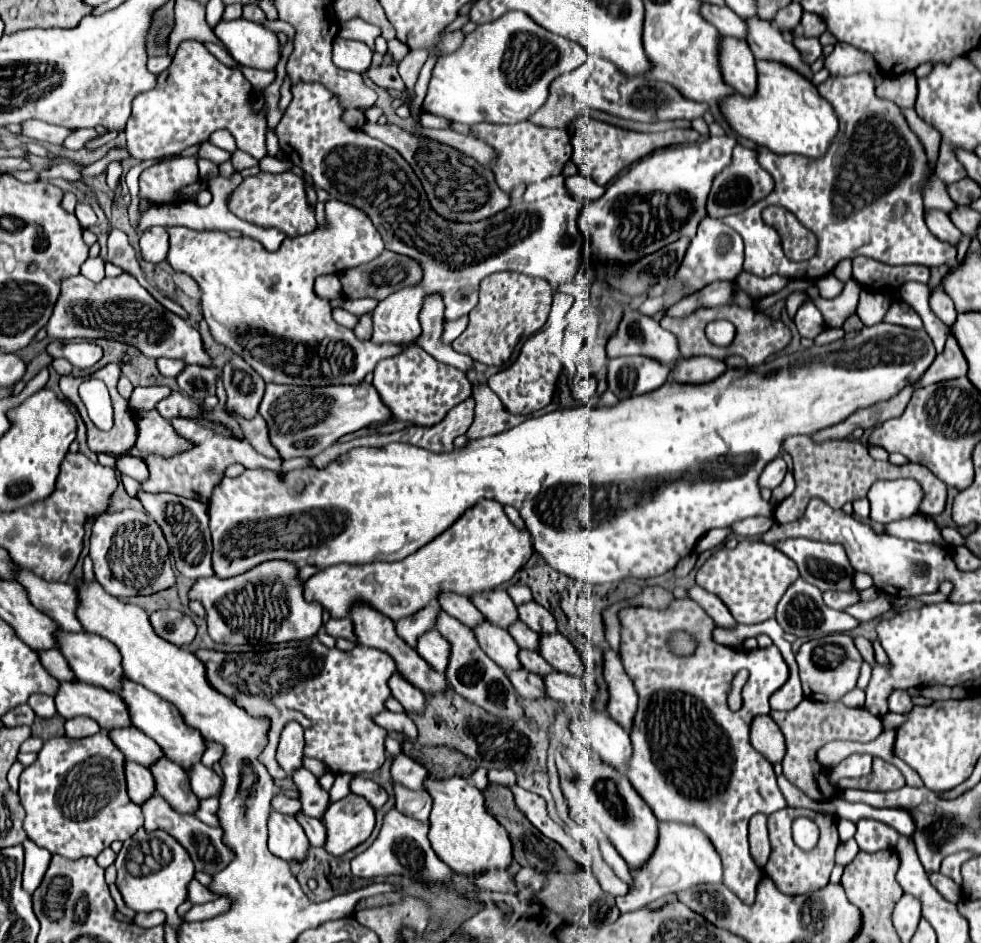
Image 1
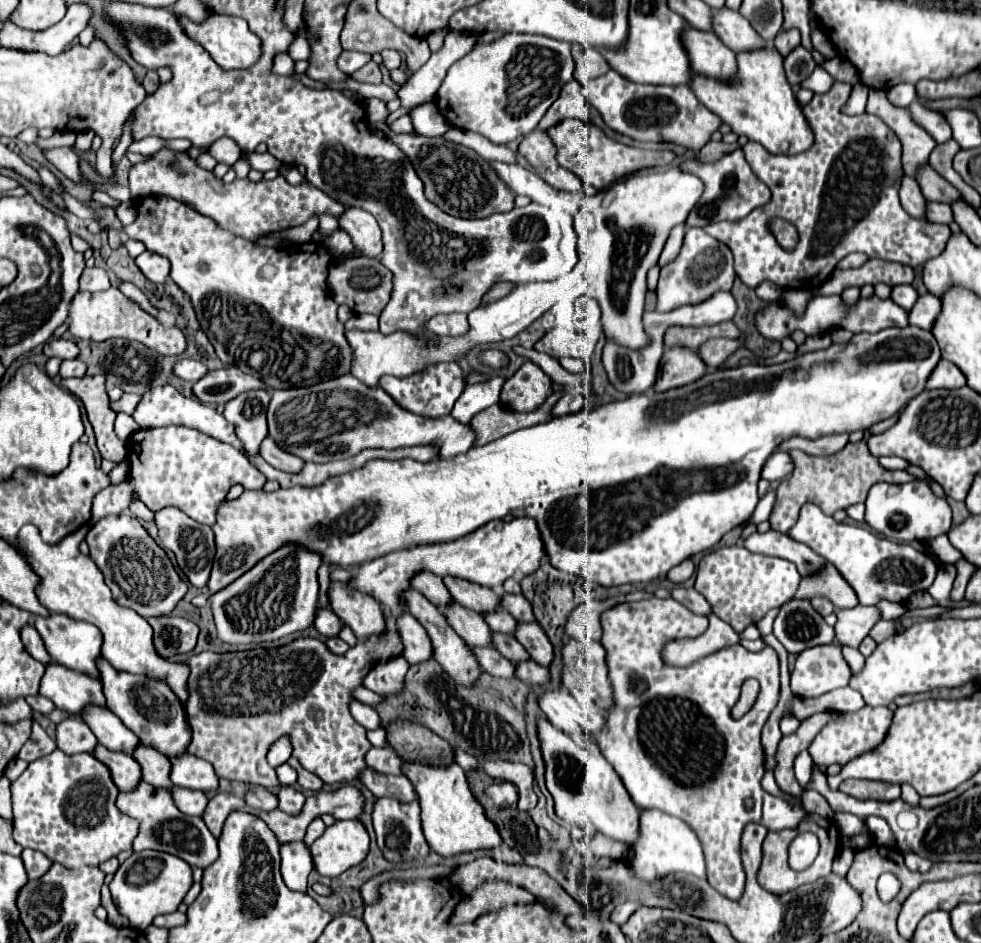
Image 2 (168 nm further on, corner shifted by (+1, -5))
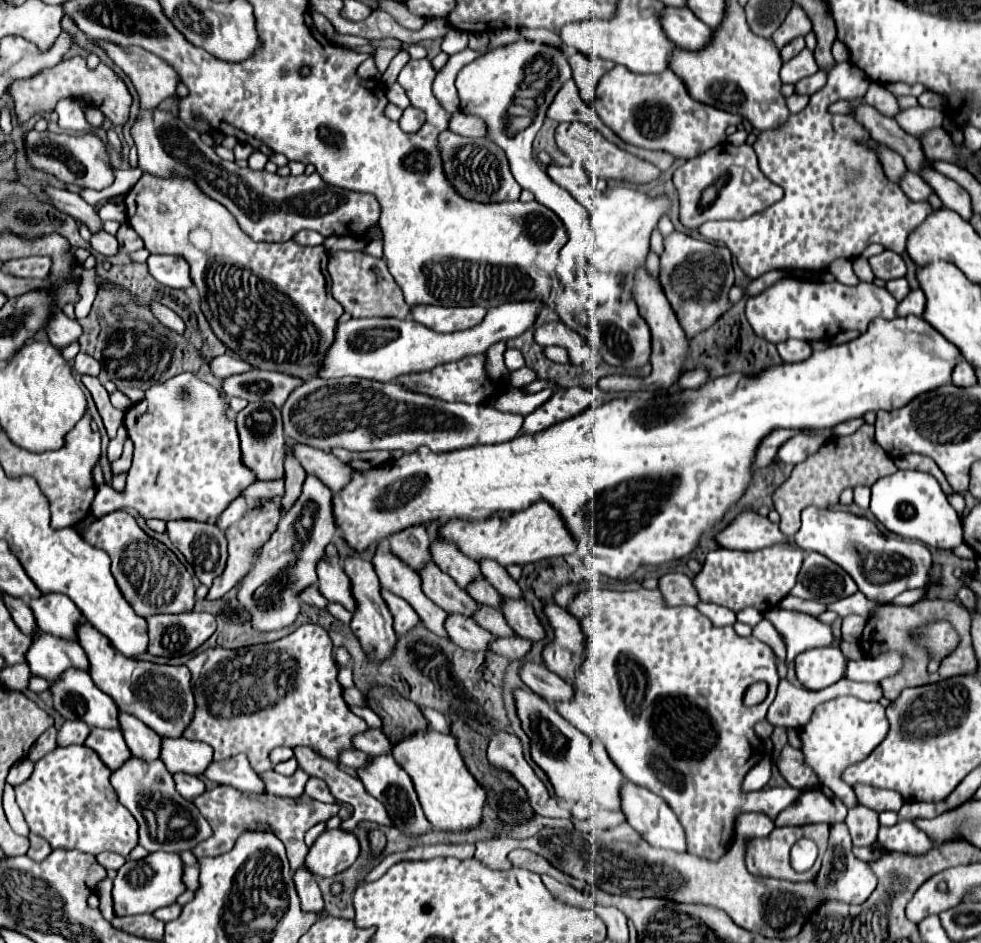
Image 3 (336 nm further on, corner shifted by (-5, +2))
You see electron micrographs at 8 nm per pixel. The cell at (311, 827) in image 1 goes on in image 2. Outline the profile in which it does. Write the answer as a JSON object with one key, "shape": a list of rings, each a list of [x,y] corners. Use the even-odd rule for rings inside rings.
{"shape":[[[282,787],[278,793],[280,799],[280,809],[288,815],[298,815],[304,805],[304,795],[296,787]]]}

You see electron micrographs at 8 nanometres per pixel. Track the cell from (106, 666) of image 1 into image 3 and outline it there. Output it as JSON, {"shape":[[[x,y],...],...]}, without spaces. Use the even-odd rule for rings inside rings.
{"shape":[[[42,594],[40,598],[30,600],[30,608],[38,630],[58,638],[76,640],[76,626],[82,620],[82,614],[70,598],[64,598],[62,594]]]}

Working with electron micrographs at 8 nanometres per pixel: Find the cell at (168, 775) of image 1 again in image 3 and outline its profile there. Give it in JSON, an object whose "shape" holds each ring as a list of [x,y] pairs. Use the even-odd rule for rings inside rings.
{"shape":[[[120,710],[120,730],[124,734],[126,744],[130,746],[130,752],[138,758],[144,758],[148,762],[160,758],[160,736],[144,726],[136,716]]]}

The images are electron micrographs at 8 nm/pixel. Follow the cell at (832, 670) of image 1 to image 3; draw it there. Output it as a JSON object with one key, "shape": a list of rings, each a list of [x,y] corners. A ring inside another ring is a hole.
{"shape":[[[812,648],[796,656],[796,676],[808,690],[822,690],[844,676],[846,658],[840,648]]]}

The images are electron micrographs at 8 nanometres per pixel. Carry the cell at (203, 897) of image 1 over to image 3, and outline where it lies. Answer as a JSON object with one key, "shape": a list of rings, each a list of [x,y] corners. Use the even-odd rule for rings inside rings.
{"shape":[[[184,866],[184,874],[182,874],[182,878],[184,878],[186,888],[194,892],[194,890],[198,888],[198,866]]]}

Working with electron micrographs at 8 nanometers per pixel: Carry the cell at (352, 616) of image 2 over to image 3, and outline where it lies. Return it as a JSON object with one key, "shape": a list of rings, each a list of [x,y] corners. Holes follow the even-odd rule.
{"shape":[[[320,558],[318,566],[318,588],[328,602],[338,602],[346,610],[354,612],[356,602],[350,592],[350,578],[344,574],[340,558]]]}

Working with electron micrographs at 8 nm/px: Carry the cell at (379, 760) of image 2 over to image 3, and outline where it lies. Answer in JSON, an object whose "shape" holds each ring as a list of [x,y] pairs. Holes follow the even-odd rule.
{"shape":[[[368,728],[364,734],[356,734],[356,738],[352,738],[352,744],[354,744],[354,748],[362,750],[368,756],[386,754],[392,750],[390,740],[378,728]]]}

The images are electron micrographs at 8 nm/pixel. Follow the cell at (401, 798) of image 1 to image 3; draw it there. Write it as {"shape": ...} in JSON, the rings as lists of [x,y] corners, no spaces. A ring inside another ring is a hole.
{"shape":[[[342,750],[340,752],[340,764],[352,766],[352,768],[362,768],[368,762],[368,756],[360,750]]]}

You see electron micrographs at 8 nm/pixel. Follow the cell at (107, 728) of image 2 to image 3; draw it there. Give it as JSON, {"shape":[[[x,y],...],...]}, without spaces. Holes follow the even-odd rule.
{"shape":[[[66,670],[60,676],[60,682],[50,684],[54,710],[66,720],[84,720],[88,726],[96,728],[120,728],[118,724],[118,706],[112,702],[108,694],[104,694],[90,678],[86,670]]]}

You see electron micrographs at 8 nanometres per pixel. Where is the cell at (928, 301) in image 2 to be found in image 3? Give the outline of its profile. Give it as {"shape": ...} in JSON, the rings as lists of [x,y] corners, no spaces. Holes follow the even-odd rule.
{"shape":[[[912,290],[908,298],[898,302],[898,308],[896,308],[898,316],[908,316],[908,314],[922,316],[922,312],[924,312],[924,292],[922,290]]]}

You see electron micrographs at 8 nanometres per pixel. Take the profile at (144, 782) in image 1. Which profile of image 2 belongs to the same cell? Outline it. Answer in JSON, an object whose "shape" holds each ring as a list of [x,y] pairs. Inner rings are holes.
{"shape":[[[98,745],[94,749],[94,757],[108,765],[112,779],[122,793],[130,793],[130,789],[136,789],[138,781],[142,781],[142,767],[138,765],[138,761],[134,761],[132,755],[114,753],[114,751],[108,751],[106,747]]]}

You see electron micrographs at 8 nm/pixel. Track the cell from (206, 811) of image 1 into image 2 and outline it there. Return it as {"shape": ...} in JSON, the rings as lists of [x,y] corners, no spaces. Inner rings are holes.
{"shape":[[[174,787],[172,797],[174,797],[178,809],[186,815],[192,815],[192,817],[202,817],[204,807],[208,805],[208,797],[202,791],[190,791],[190,789],[182,789],[182,787]]]}

